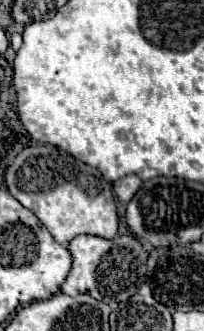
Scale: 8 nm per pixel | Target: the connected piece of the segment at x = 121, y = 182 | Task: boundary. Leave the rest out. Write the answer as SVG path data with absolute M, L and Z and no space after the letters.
M126 175L126 177L118 179L118 181L114 181L114 193L116 193L116 197L122 203L128 203L136 195L136 191L140 189L140 185L142 185L142 179L140 177Z

